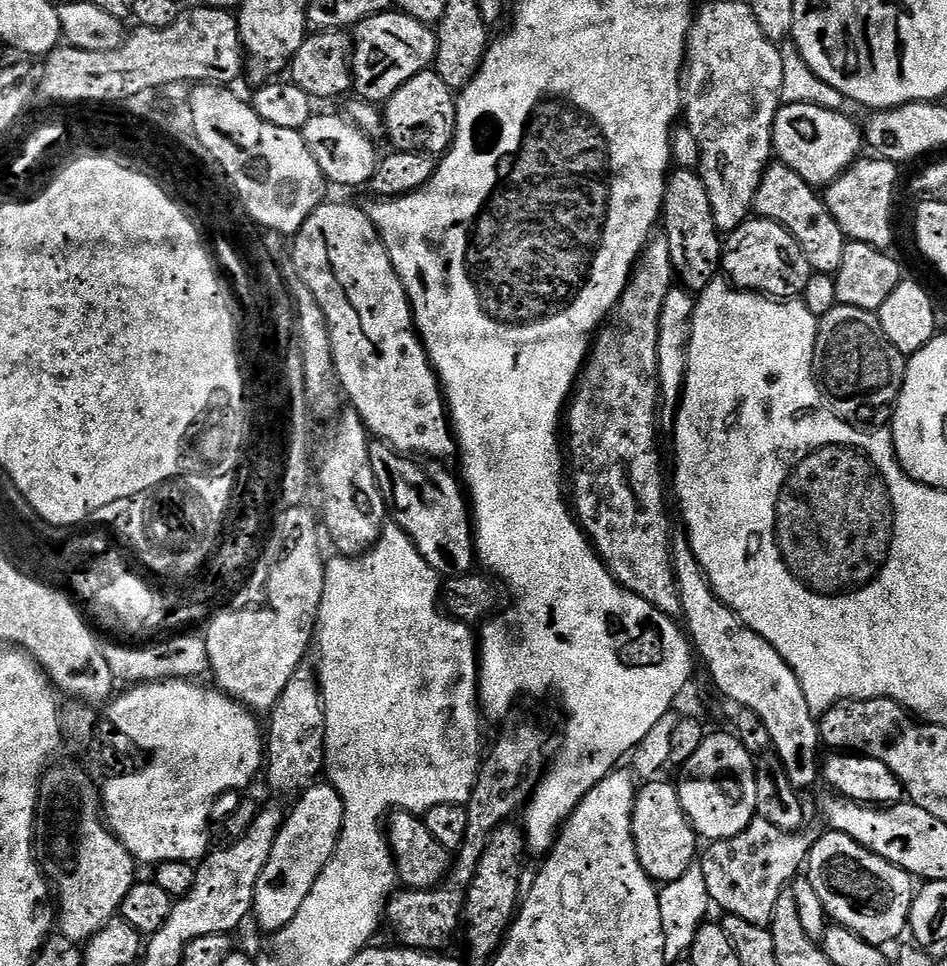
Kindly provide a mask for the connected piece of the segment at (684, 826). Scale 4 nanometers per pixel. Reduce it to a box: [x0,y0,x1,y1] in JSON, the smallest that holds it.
[632,778,698,885]

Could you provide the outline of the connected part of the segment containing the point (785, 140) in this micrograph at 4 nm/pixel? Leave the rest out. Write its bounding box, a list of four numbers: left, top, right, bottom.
[772,104,861,185]

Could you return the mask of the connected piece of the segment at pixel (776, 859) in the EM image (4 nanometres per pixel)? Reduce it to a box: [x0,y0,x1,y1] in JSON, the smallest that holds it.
[699,818,810,928]

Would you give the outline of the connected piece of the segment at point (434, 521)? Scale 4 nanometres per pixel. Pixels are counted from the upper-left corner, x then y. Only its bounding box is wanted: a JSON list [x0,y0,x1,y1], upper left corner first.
[368,442,478,577]

